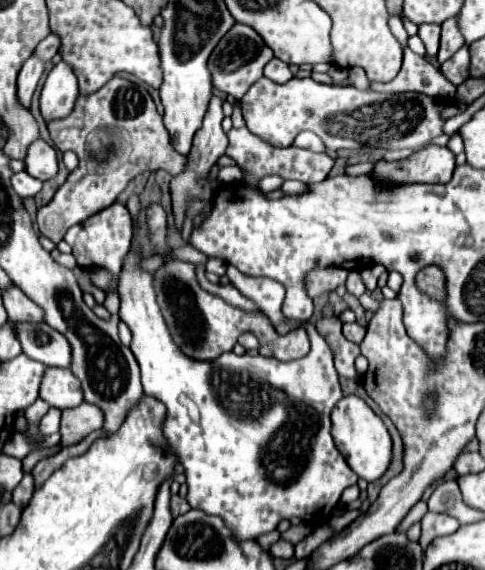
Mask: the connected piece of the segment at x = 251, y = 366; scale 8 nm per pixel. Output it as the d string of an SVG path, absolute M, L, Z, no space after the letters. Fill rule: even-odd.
M130 249L126 261L124 261L124 269L122 269L122 277L120 277L120 287L118 287L118 293L120 293L120 319L130 327L132 331L132 353L140 365L140 371L142 371L142 387L144 387L144 393L146 395L152 395L156 397L158 401L162 401L166 405L166 419L162 423L162 431L164 431L164 437L168 439L170 447L174 449L178 461L182 463L184 467L184 475L186 475L186 483L188 483L188 503L192 509L200 509L200 511L206 511L208 515L218 515L224 519L224 523L228 523L228 527L232 527L236 539L256 539L258 535L262 533L268 533L272 529L276 529L278 521L280 519L290 519L290 517L300 517L302 521L310 523L310 525L326 525L328 519L332 517L332 511L334 507L340 502L342 491L350 485L354 485L358 481L356 473L348 467L346 459L342 457L342 453L336 449L334 441L332 441L332 435L330 435L330 413L332 409L336 407L336 403L344 397L342 395L342 389L340 389L340 381L338 381L338 373L334 369L334 355L332 355L332 349L328 347L328 343L324 341L324 337L320 337L320 333L312 324L306 324L305 329L310 340L310 353L298 361L278 361L278 359L272 359L272 357L262 357L262 355L256 355L256 357L250 357L250 355L242 355L238 357L236 353L224 353L224 357L216 359L216 361L194 361L190 357L186 357L176 345L174 341L170 339L170 333L168 333L168 327L162 319L162 313L160 313L160 307L156 303L156 293L154 293L154 287L152 287L152 275L150 273L144 273L140 267L138 267L138 257L134 255L134 249Z

